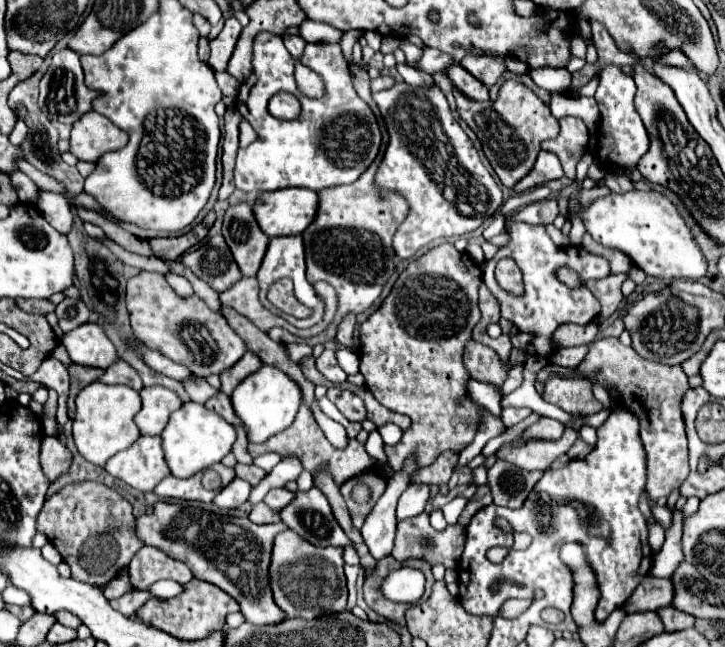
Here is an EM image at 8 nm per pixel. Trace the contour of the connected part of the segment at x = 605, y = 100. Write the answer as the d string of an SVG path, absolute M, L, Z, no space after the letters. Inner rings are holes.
M608 66L608 68L602 70L600 83L594 97L600 111L598 158L600 158L600 164L610 162L608 168L636 166L638 160L648 150L648 134L646 134L646 128L644 128L642 120L640 120L640 114L636 112L634 94L636 94L636 84L634 84L632 76L622 74L622 70L618 66ZM604 138L610 138L610 140L604 144Z

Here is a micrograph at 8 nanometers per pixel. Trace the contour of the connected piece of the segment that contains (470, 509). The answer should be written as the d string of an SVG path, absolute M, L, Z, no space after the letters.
M484 484L484 486L478 486L478 490L476 490L476 494L468 500L468 504L466 504L466 508L462 510L462 514L460 514L460 524L462 526L466 526L468 522L470 522L470 518L480 510L480 508L484 508L484 506L488 506L488 504L492 504L492 494L490 494L490 486L488 484Z

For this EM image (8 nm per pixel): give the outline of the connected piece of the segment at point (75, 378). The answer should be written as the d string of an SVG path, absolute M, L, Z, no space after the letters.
M70 364L68 366L68 372L70 372L70 396L68 396L68 414L70 418L74 416L76 412L76 406L74 406L74 398L76 394L88 386L90 382L94 382L100 374L104 374L102 368L90 368L90 366L78 366L78 364Z

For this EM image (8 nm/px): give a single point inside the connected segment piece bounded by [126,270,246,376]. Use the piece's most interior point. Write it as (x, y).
(185, 330)

